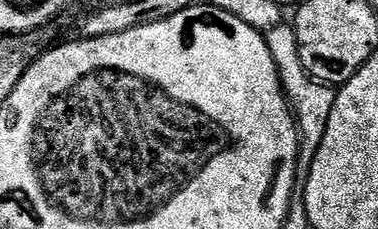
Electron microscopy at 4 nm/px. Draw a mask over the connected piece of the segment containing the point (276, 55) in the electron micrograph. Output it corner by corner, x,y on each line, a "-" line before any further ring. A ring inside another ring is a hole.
282,23
264,30
267,51
271,51
271,59
275,59
275,67
279,71
281,88
297,119
297,131
301,134
301,150
297,159
298,174
309,172
311,163
319,151
319,143
323,143
323,135
327,135
327,119
331,119
331,107
335,107
337,89
332,85
326,85
323,81
317,81
303,67
303,59
299,59
299,39
292,24

